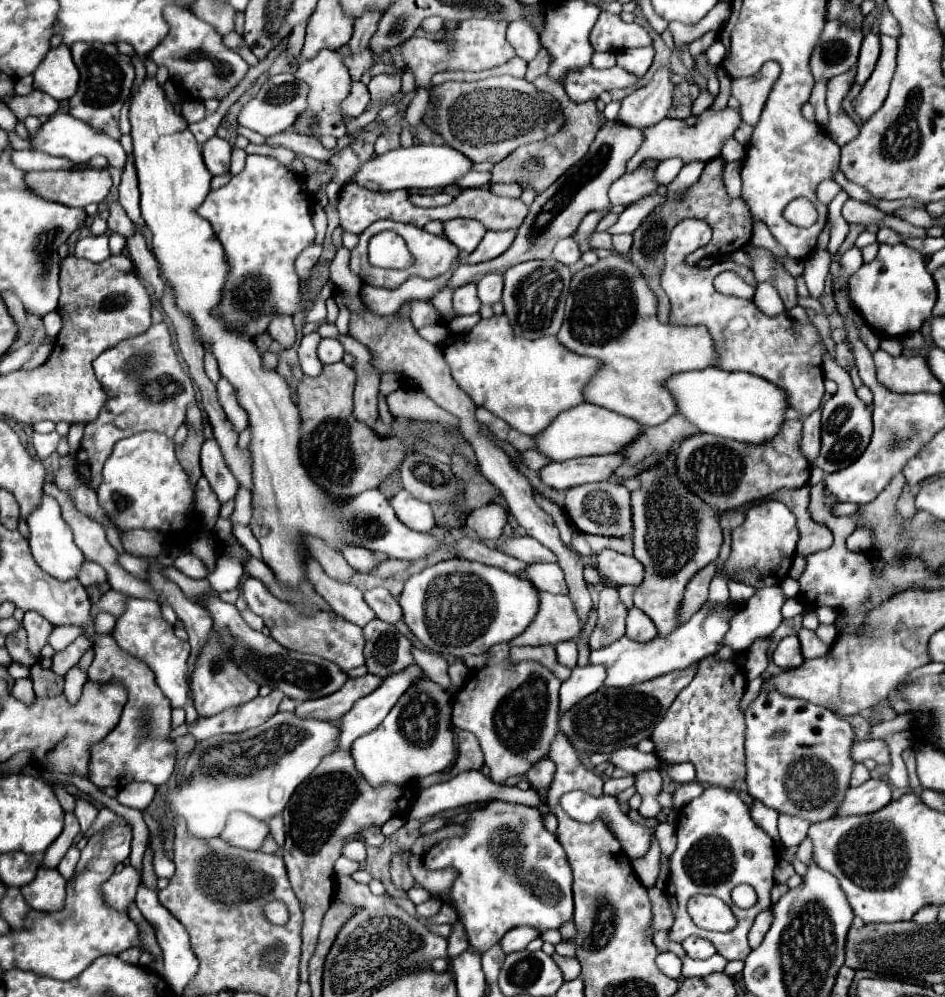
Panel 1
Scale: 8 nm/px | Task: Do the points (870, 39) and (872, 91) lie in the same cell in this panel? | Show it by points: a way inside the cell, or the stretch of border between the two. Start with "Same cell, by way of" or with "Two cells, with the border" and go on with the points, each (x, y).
Two cells, with the border (863, 86), (871, 77), (880, 54), (880, 34)

